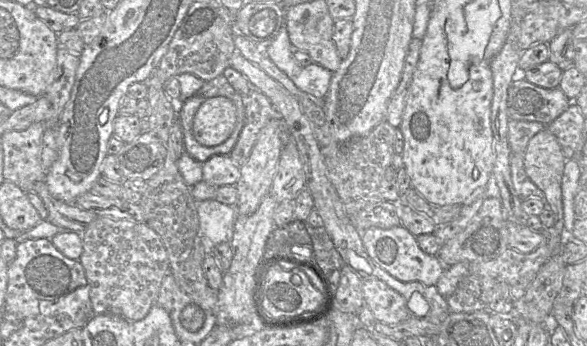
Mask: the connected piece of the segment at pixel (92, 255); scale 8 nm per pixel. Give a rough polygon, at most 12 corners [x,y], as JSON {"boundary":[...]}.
{"boundary":[[100,216],[81,235],[95,315],[130,322],[170,272],[144,222]]}

